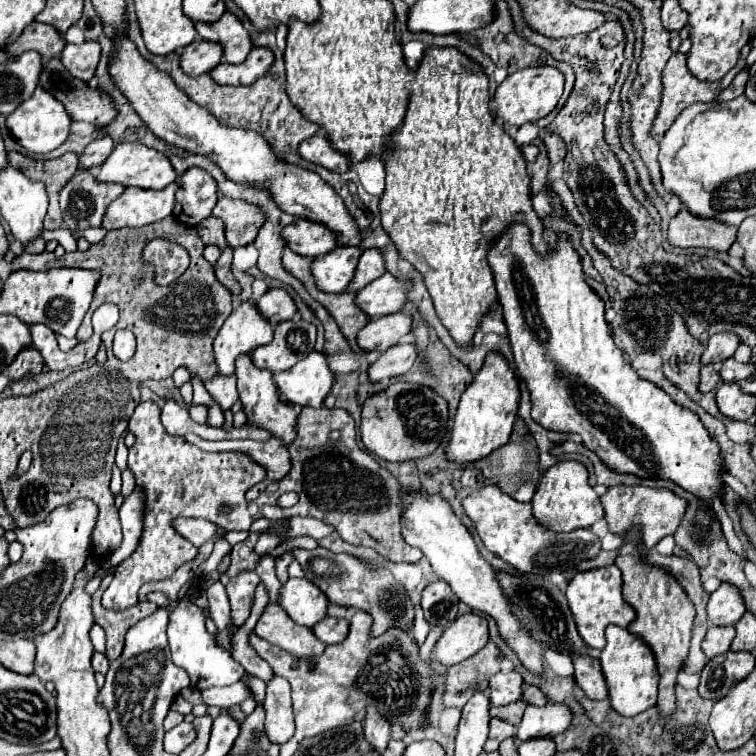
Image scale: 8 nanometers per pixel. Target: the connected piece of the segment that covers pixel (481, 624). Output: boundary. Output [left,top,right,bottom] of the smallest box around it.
[434,613,488,667]

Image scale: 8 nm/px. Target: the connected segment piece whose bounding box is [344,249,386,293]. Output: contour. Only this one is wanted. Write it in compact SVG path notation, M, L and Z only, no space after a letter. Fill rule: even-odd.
M366 249L358 261L354 279L350 281L350 285L344 289L344 293L356 293L362 287L366 287L370 281L378 279L382 273L386 271L384 267L384 259L382 253L378 249Z

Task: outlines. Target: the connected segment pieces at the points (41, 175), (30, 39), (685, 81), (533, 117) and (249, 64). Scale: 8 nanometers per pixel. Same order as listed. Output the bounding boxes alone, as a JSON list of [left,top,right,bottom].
[[8,151,78,229],[4,21,64,57],[650,45,750,139],[494,65,564,127],[210,47,274,85]]

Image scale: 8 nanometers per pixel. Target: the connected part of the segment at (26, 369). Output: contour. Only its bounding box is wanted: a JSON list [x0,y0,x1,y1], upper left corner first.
[8,349,44,381]

